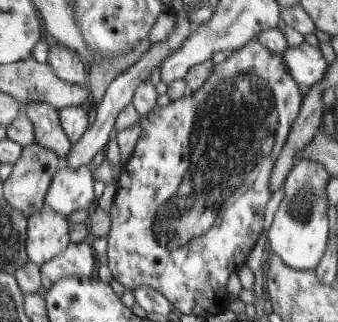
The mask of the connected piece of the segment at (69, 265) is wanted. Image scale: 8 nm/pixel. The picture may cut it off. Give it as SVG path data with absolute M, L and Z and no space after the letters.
M90 240L71 244L52 261L48 261L39 270L41 277L47 277L52 284L63 278L92 278L96 265L94 250Z

